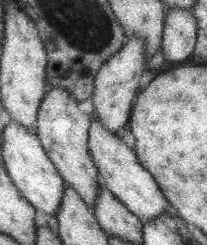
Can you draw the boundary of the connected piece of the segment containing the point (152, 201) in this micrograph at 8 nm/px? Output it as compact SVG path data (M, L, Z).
M93 114L90 119L88 145L104 188L110 189L111 193L144 224L162 216L168 201L154 177L141 165L135 150L116 133L110 133Z

